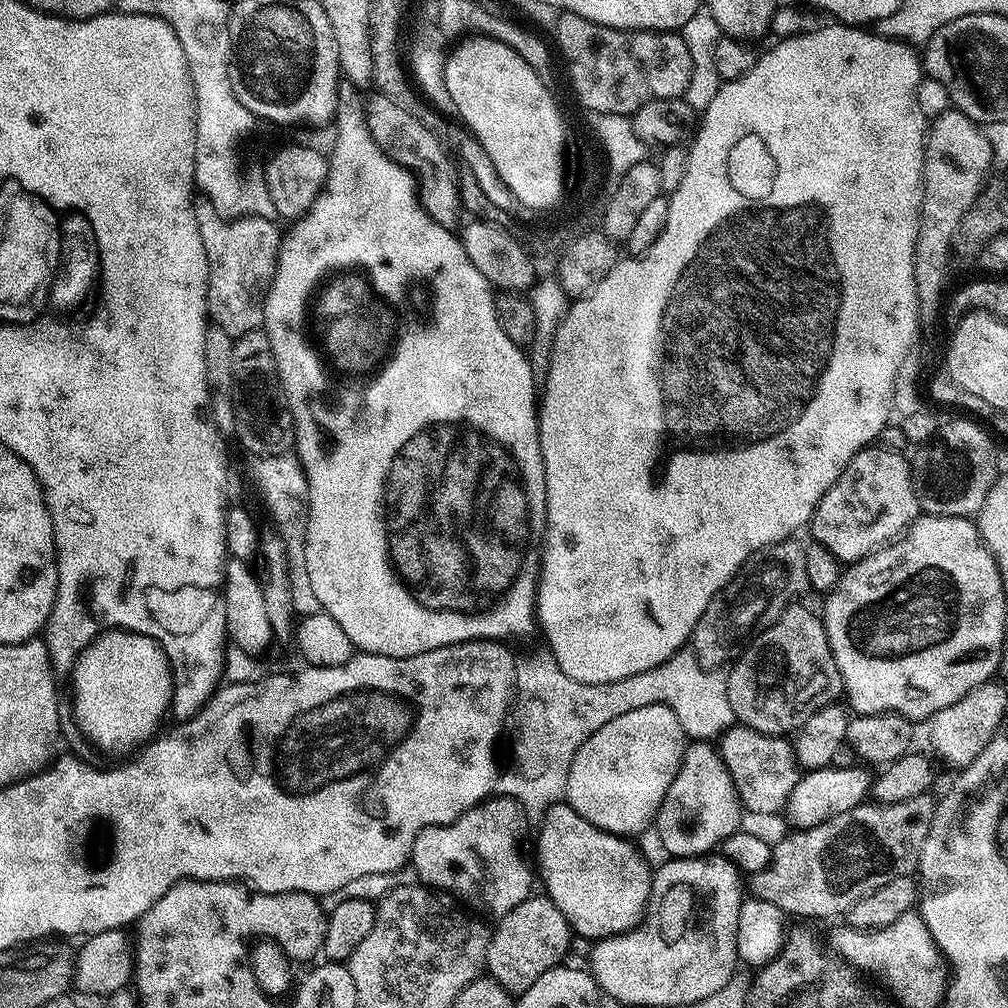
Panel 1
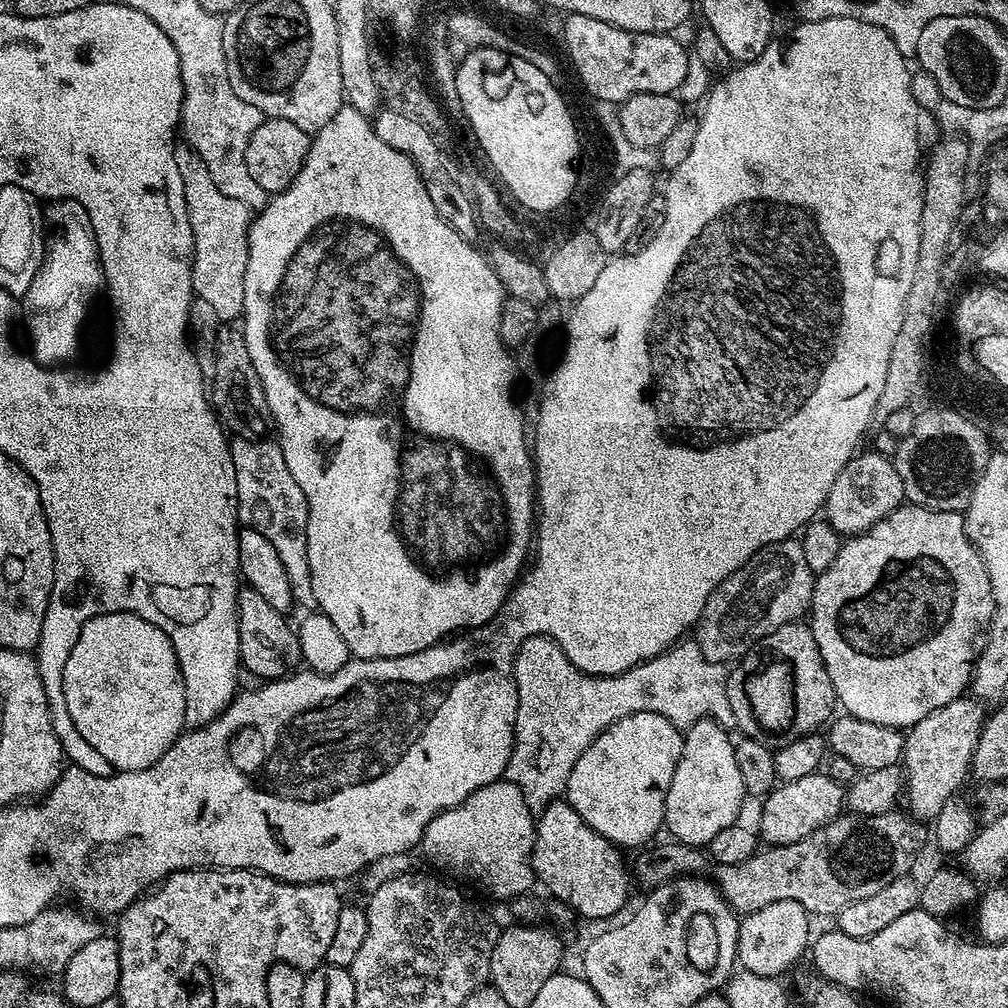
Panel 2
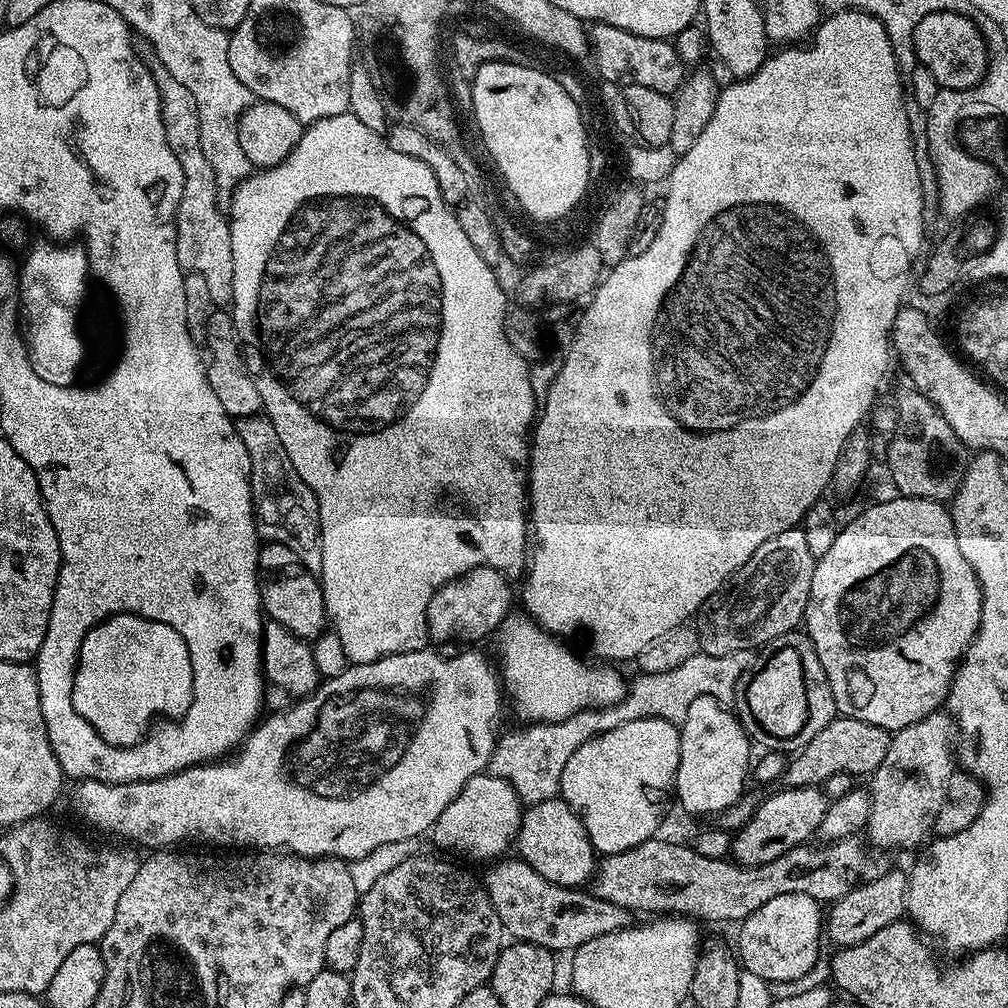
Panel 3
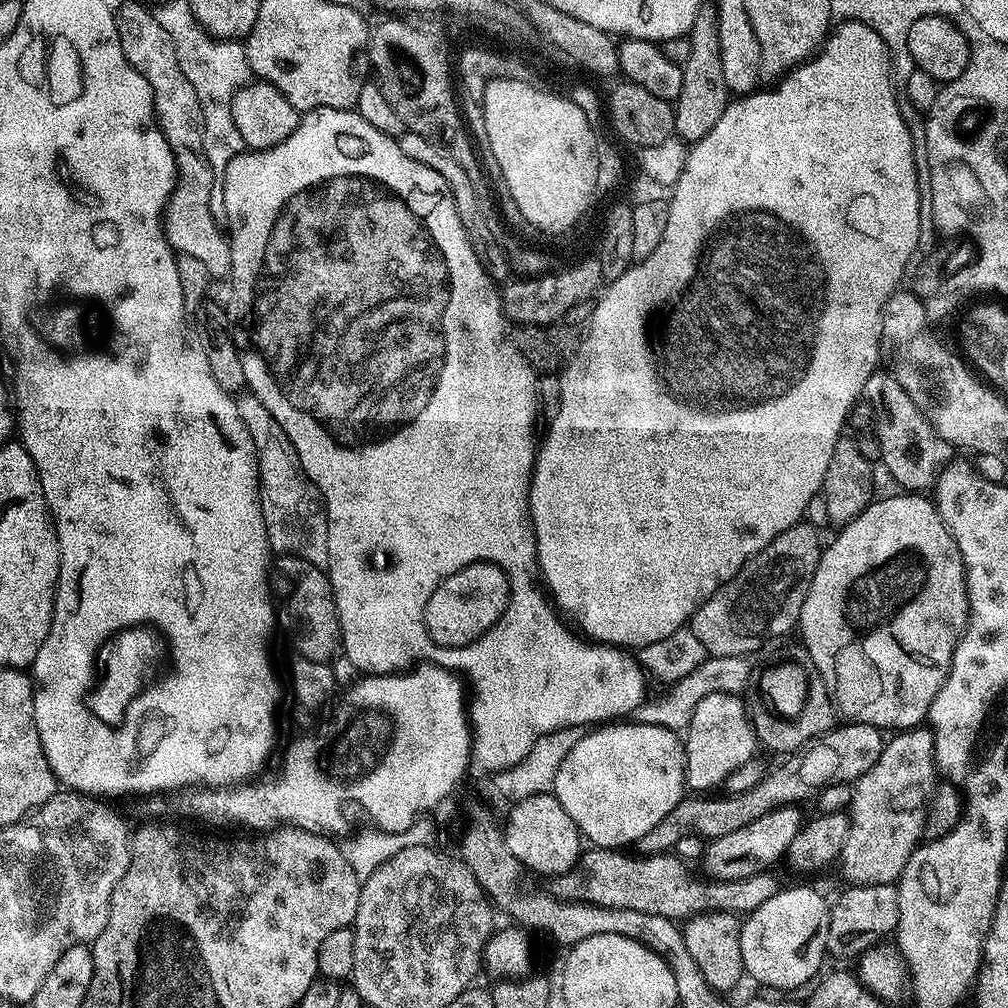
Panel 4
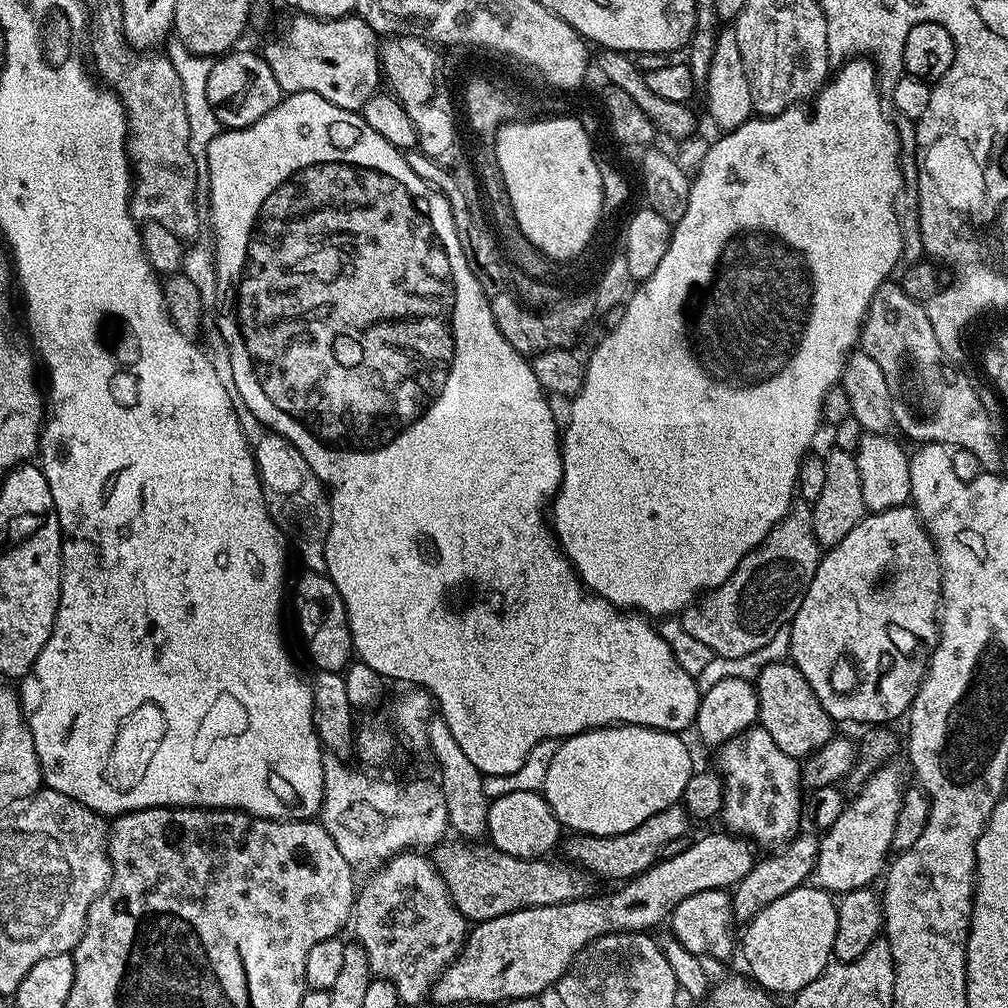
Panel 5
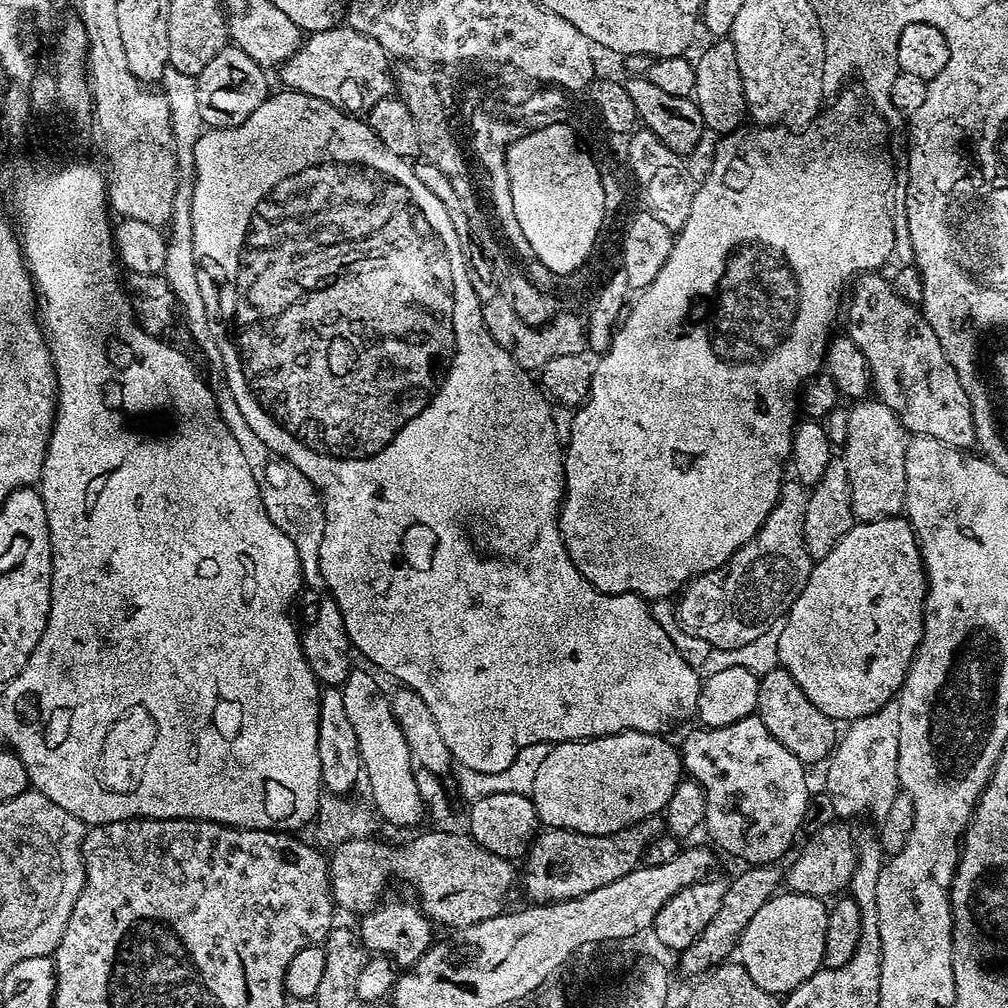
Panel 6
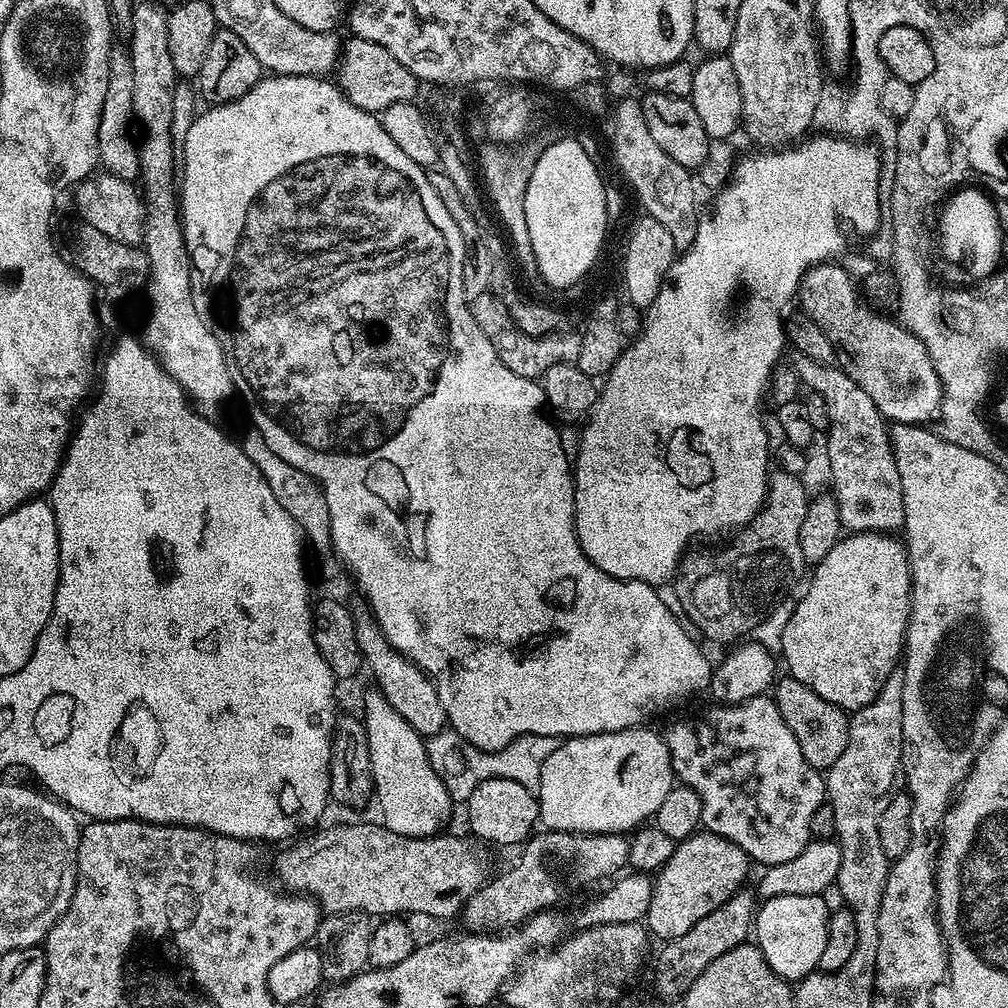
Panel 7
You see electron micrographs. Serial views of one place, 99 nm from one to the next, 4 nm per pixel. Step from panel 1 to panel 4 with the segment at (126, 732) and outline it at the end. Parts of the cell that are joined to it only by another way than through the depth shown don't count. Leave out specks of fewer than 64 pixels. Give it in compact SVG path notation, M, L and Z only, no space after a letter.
M140 626L124 629L113 636L101 649L98 658L102 678L100 680L99 677L88 698L92 713L100 721L113 726L120 723L133 697L141 691L146 664L154 654L154 640L151 635L153 636L153 633L149 629Z

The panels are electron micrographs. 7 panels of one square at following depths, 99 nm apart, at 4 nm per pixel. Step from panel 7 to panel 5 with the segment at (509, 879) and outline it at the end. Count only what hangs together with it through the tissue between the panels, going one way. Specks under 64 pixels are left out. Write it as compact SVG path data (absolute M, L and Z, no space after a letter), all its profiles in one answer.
M673 806L646 818L646 822L642 822L642 826L634 826L634 830L626 830L626 834L577 835L572 838L576 840L572 840L568 844L569 857L567 856L567 859L574 862L575 867L593 877L596 875L601 876L604 880L616 880L612 882L627 882L660 860L662 846L666 846L666 842L683 841L684 835L688 832L688 824L690 825L690 817L683 807Z

